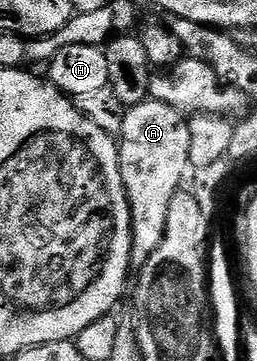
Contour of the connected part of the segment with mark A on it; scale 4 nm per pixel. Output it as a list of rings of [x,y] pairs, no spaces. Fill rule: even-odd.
[[[152,98],[127,110],[118,145],[120,177],[130,206],[132,229],[131,264],[140,269],[160,249],[168,229],[168,209],[172,209],[172,197],[179,194],[185,166],[190,165],[188,141],[190,119],[172,105],[164,105]]]

